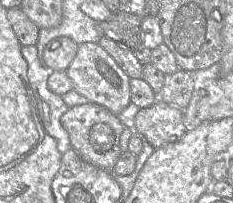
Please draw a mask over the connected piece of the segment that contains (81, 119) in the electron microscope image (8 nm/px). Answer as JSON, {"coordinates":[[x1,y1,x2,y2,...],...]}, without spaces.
{"coordinates":[[88,102,70,107,61,116,61,123,69,134,72,148,83,160,112,172,122,153,120,136,125,127,117,114,104,106]]}

